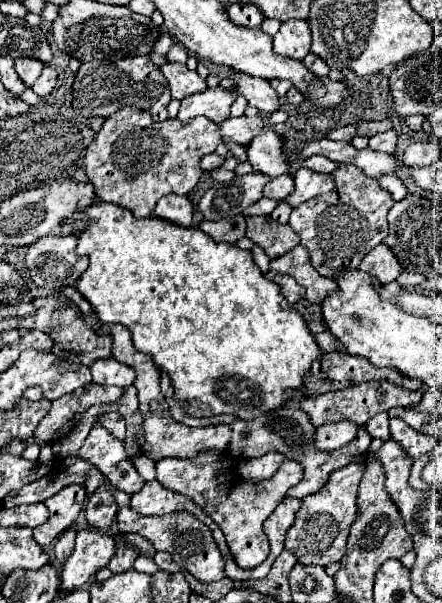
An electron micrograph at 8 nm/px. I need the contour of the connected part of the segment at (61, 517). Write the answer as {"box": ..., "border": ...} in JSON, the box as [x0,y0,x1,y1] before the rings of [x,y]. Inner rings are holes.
{"box":[34,486,86,548],"border":[[[68,486],[68,488],[62,488],[48,502],[44,502],[50,510],[50,516],[40,528],[34,528],[34,540],[42,548],[52,544],[62,530],[70,528],[76,522],[84,500],[86,500],[86,490],[84,488]]]}

